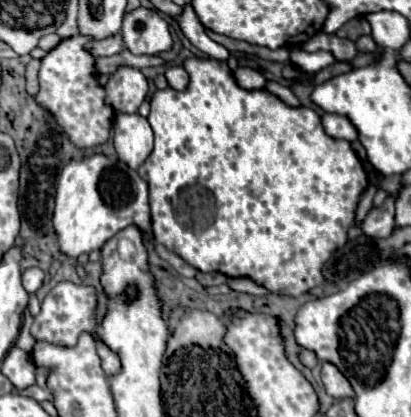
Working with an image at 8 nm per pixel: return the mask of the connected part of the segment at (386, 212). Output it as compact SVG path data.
M387 198L381 206L377 206L377 208L373 208L367 216L365 216L365 220L363 220L363 224L361 224L361 228L363 228L363 232L367 234L367 236L373 236L373 238L387 238L393 230L395 230L395 206L393 206L393 198Z

